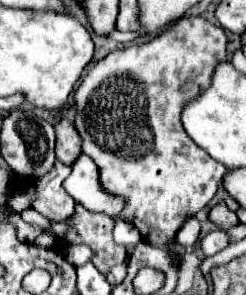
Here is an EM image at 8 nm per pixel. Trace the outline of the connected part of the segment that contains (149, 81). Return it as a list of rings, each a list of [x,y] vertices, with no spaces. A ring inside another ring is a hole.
[[[181,17],[173,27],[165,29],[155,39],[143,45],[131,45],[115,49],[89,69],[85,79],[75,91],[75,127],[83,139],[83,153],[89,155],[99,167],[99,183],[109,195],[123,197],[123,211],[113,217],[115,221],[127,221],[139,229],[145,243],[169,251],[175,257],[183,257],[183,247],[175,245],[175,233],[197,211],[201,211],[215,195],[225,165],[197,147],[181,127],[183,103],[199,95],[207,85],[217,61],[227,57],[227,37],[219,25],[205,21],[203,17]],[[139,83],[147,101],[139,101]]]

